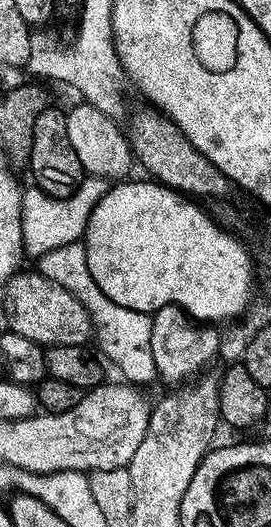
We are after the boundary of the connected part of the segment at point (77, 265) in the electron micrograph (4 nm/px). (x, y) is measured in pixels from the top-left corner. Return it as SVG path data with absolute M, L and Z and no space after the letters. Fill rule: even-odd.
M81 242L69 243L60 249L52 249L48 253L40 256L36 263L37 270L41 271L44 277L56 281L80 305L84 307L87 314L90 315L90 321L93 330L96 332L96 343L98 347L122 370L121 378L134 385L143 385L150 383L153 379L159 378L158 370L152 357L152 318L147 312L133 311L124 305L116 305L96 285L92 273L88 269L86 260L86 249Z

